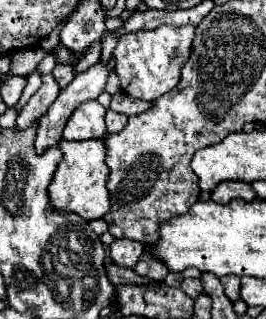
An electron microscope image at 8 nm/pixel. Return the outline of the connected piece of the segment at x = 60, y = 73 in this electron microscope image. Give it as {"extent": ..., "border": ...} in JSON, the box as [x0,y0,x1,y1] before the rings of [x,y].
{"extent":[52,65,74,89],"border":[[[56,65],[54,71],[52,71],[52,75],[54,75],[54,79],[58,81],[60,89],[68,87],[68,85],[72,83],[72,79],[74,79],[74,71],[72,71],[70,65]]]}

